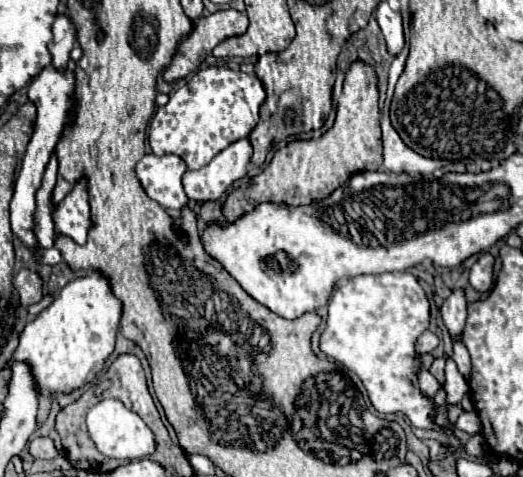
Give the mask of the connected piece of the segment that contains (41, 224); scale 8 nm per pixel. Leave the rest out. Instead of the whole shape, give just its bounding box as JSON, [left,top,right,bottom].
[34,157,58,249]

